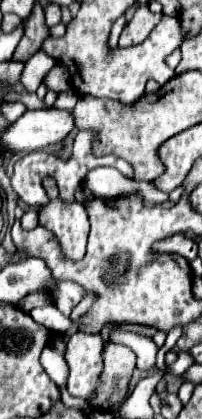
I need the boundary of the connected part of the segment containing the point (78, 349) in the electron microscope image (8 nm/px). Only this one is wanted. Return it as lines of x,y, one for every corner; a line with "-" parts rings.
76,332
70,336
68,352
68,392
82,400
90,400
90,380
98,380
102,372
102,336

